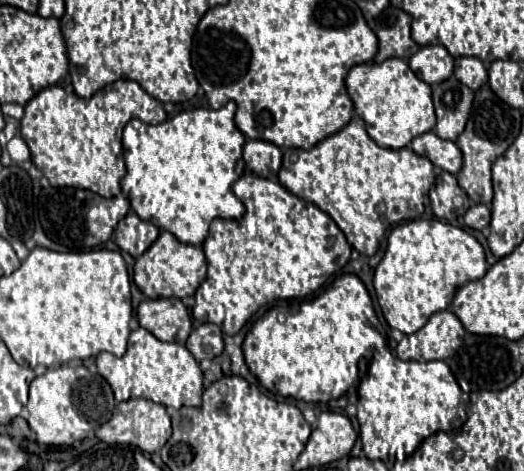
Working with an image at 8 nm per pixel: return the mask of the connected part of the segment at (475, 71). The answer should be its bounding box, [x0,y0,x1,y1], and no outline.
[455,57,487,91]

